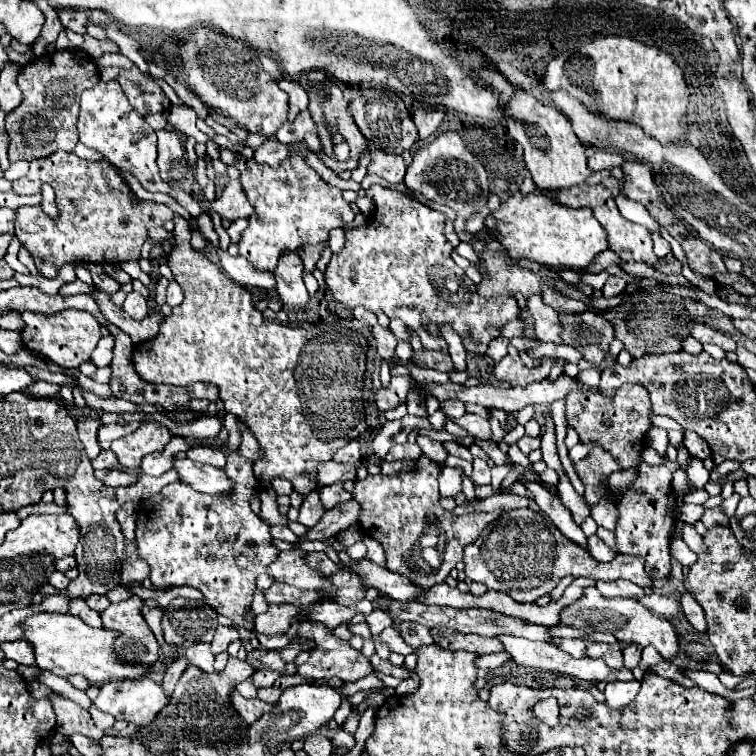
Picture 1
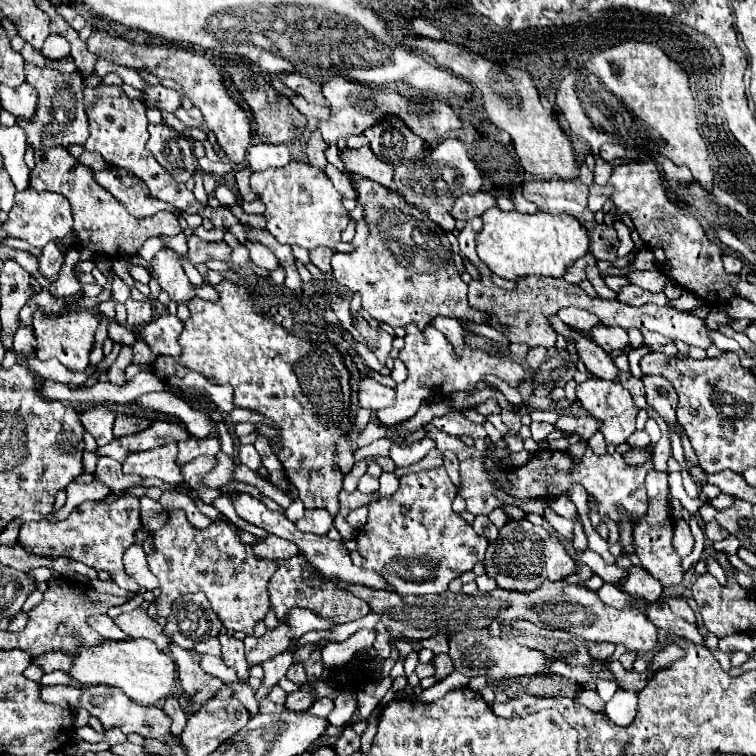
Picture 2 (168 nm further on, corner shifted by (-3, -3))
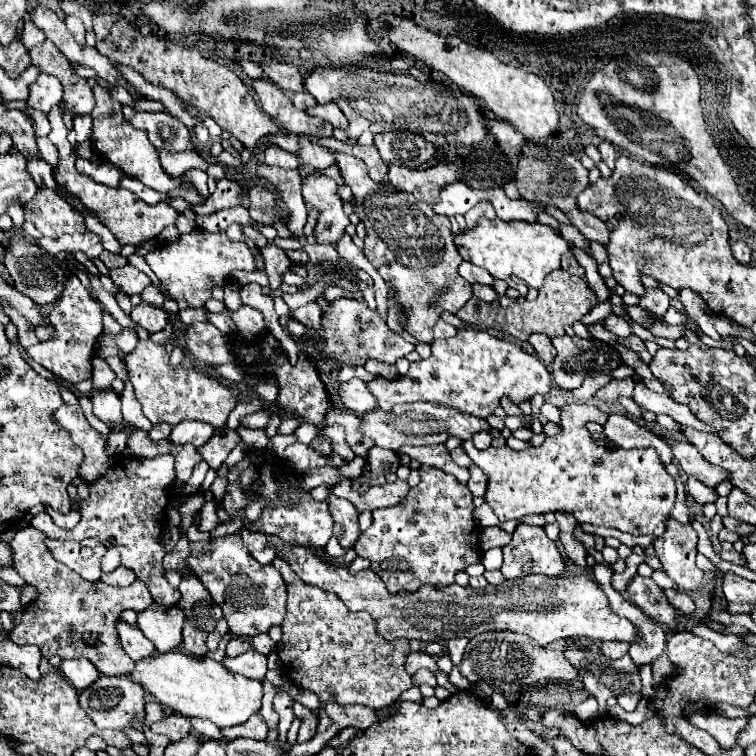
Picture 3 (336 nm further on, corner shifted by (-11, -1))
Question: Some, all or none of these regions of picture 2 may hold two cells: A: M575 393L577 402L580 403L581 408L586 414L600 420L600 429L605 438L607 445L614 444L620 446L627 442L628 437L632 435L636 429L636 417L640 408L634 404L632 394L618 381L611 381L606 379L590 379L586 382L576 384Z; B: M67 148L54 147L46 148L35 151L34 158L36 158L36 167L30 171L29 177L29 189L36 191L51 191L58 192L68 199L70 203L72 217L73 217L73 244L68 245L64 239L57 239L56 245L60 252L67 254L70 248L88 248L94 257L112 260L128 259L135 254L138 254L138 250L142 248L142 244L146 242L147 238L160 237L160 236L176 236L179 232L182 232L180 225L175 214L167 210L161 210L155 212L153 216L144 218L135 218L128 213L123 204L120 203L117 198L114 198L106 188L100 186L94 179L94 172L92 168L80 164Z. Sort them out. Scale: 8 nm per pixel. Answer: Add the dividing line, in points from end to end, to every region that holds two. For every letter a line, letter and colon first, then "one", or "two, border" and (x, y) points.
A: one
B: one

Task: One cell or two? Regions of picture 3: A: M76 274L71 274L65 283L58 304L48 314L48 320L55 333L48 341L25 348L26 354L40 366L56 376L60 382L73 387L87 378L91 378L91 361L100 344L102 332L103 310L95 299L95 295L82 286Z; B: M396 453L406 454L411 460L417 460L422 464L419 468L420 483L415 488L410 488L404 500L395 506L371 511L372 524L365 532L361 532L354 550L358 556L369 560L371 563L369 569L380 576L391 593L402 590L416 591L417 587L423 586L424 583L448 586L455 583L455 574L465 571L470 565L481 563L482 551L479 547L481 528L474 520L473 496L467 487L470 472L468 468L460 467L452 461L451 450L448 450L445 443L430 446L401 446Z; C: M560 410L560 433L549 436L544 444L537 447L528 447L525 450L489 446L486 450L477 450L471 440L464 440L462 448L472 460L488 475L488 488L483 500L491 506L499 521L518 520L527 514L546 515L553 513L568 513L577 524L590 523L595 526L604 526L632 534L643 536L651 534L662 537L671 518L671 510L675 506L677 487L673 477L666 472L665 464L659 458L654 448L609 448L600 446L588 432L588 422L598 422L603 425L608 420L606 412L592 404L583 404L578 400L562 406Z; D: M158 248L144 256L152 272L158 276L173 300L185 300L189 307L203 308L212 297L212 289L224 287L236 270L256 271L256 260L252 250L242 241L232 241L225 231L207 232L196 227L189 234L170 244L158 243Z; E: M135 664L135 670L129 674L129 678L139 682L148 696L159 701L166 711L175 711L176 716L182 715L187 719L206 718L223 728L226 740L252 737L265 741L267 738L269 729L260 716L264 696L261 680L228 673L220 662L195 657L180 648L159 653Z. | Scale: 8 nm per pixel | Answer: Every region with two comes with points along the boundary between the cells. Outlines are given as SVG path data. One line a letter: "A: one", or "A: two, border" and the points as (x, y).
A: one
B: two, border (422, 465), (438, 467), (450, 473), (466, 486)
C: one
D: one
E: two, border (259, 716), (253, 716), (245, 724), (227, 726), (223, 729)

